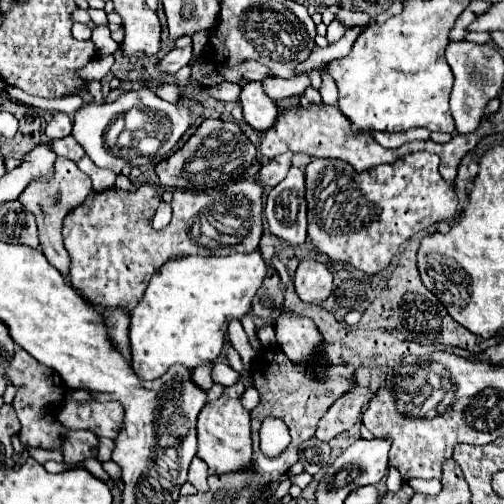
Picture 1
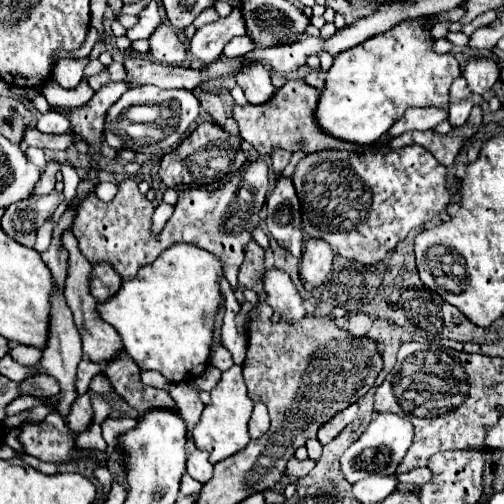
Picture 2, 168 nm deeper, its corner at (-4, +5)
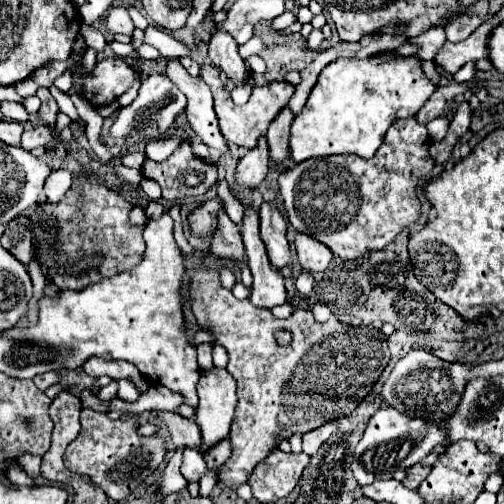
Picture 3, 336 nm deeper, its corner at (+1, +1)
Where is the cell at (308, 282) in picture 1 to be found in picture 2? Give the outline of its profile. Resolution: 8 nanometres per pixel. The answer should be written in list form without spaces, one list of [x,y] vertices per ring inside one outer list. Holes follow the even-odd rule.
[[[308,238],[302,254],[302,270],[300,270],[302,282],[310,286],[320,286],[332,270],[332,258],[334,252],[328,242],[320,238]]]

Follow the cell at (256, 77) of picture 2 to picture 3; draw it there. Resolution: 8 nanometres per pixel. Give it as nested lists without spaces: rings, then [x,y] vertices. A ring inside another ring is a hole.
[[[215,32],[209,42],[209,58],[215,68],[227,74],[235,86],[243,86],[251,78],[251,70],[245,60],[239,56],[239,44],[231,40],[225,32]]]

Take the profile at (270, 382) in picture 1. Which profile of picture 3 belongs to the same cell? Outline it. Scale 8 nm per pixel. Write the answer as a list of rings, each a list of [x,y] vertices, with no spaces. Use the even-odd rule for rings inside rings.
[[[201,268],[199,272],[195,272],[195,276],[191,278],[191,284],[189,284],[189,286],[191,286],[191,306],[193,306],[193,314],[195,314],[197,322],[199,322],[199,326],[201,326],[201,328],[207,328],[207,330],[217,338],[217,344],[221,344],[221,346],[227,348],[227,352],[229,352],[229,364],[227,364],[227,370],[229,370],[229,374],[237,380],[237,396],[239,396],[239,404],[237,404],[237,412],[235,412],[233,426],[231,426],[233,454],[231,454],[231,458],[229,458],[229,460],[217,470],[219,486],[225,486],[225,488],[235,490],[237,486],[247,484],[247,476],[251,476],[255,464],[259,464],[259,460],[263,460],[263,456],[267,456],[267,452],[271,452],[271,448],[277,448],[281,440],[289,440],[289,438],[291,438],[293,434],[297,434],[297,432],[299,432],[299,434],[305,434],[305,432],[313,430],[315,426],[323,426],[323,424],[327,424],[329,420],[337,420],[337,418],[341,418],[341,416],[347,416],[347,414],[349,414],[351,410],[355,410],[355,406],[357,406],[357,404],[369,394],[369,390],[371,390],[373,384],[379,380],[381,372],[385,370],[385,366],[387,366],[387,362],[389,362],[387,340],[385,340],[383,334],[381,334],[379,330],[375,330],[375,328],[369,328],[369,326],[349,326],[349,324],[339,322],[337,318],[331,318],[331,320],[319,324],[319,322],[313,318],[313,312],[311,312],[311,310],[307,310],[307,312],[305,312],[305,310],[295,310],[289,318],[279,320],[279,318],[275,318],[275,316],[271,314],[271,310],[267,310],[267,308],[253,306],[249,300],[237,300],[237,298],[231,294],[231,290],[227,290],[227,288],[221,286],[221,282],[219,282],[219,272],[209,270],[209,268]],[[277,328],[287,328],[287,330],[293,332],[293,342],[291,342],[287,348],[279,348],[279,346],[275,344],[273,334],[275,334]]]

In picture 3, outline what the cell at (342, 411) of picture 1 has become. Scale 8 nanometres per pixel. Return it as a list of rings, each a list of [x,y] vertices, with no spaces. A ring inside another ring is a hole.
[[[327,422],[323,426],[319,426],[317,430],[311,430],[307,434],[303,434],[303,452],[307,452],[309,456],[315,456],[317,450],[321,448],[321,444],[337,430],[337,422]]]

